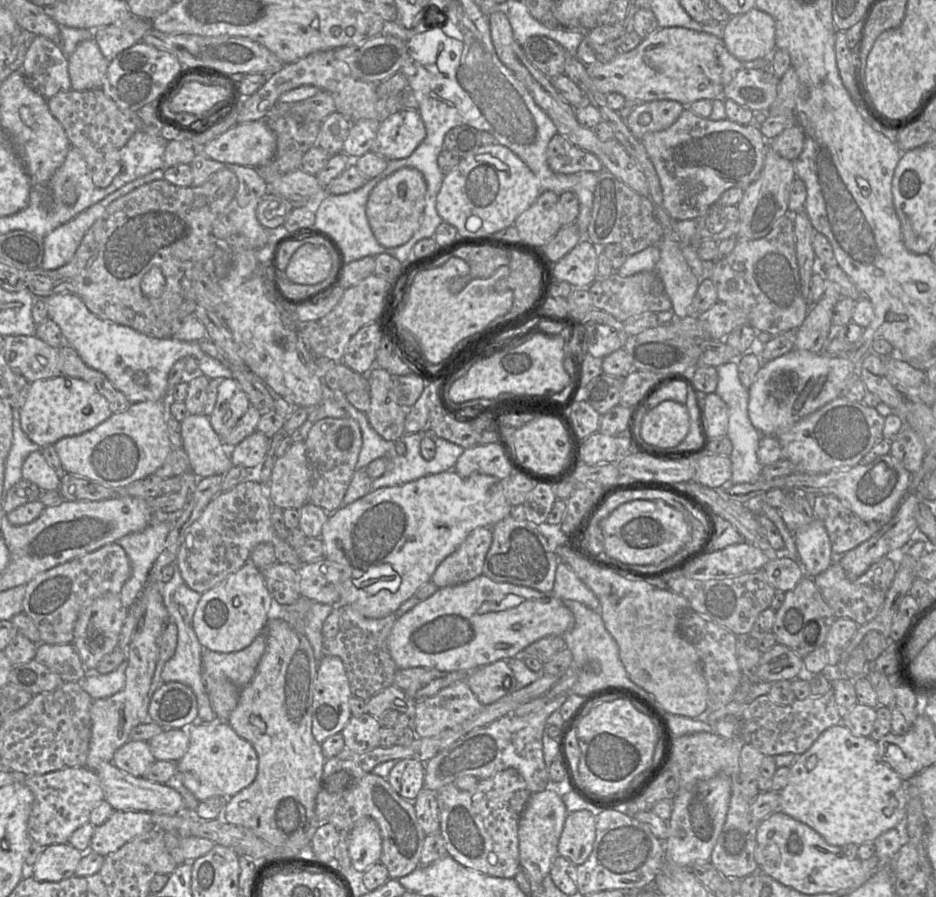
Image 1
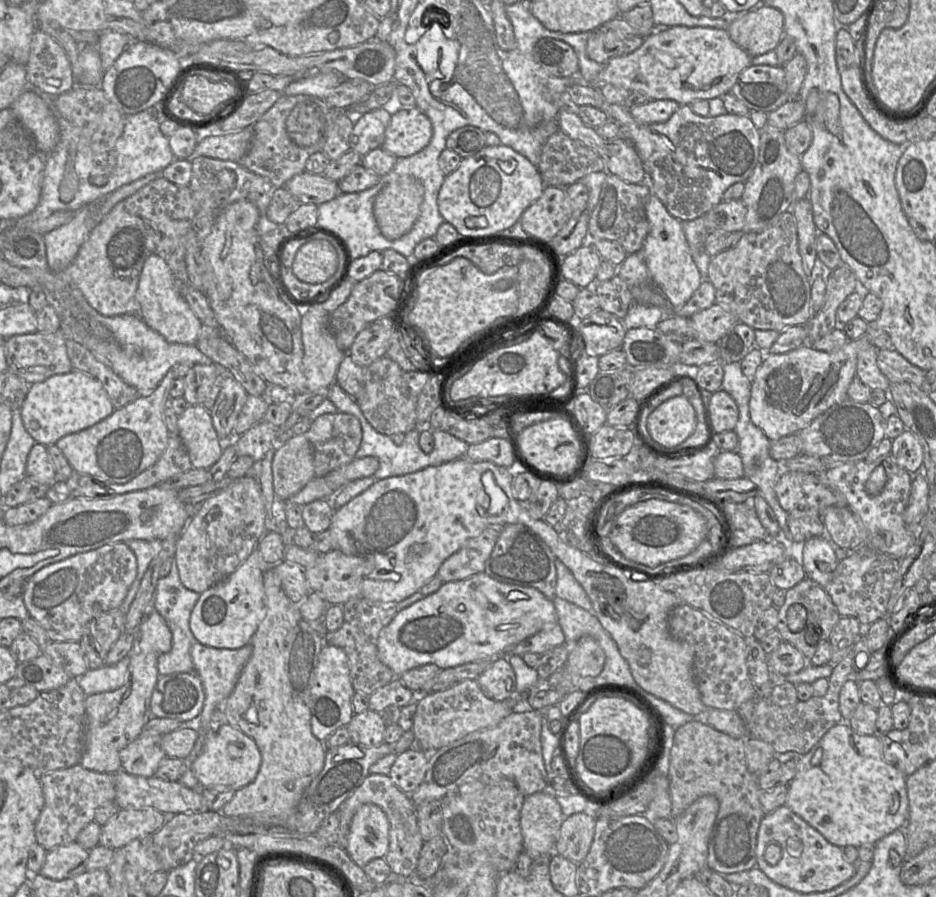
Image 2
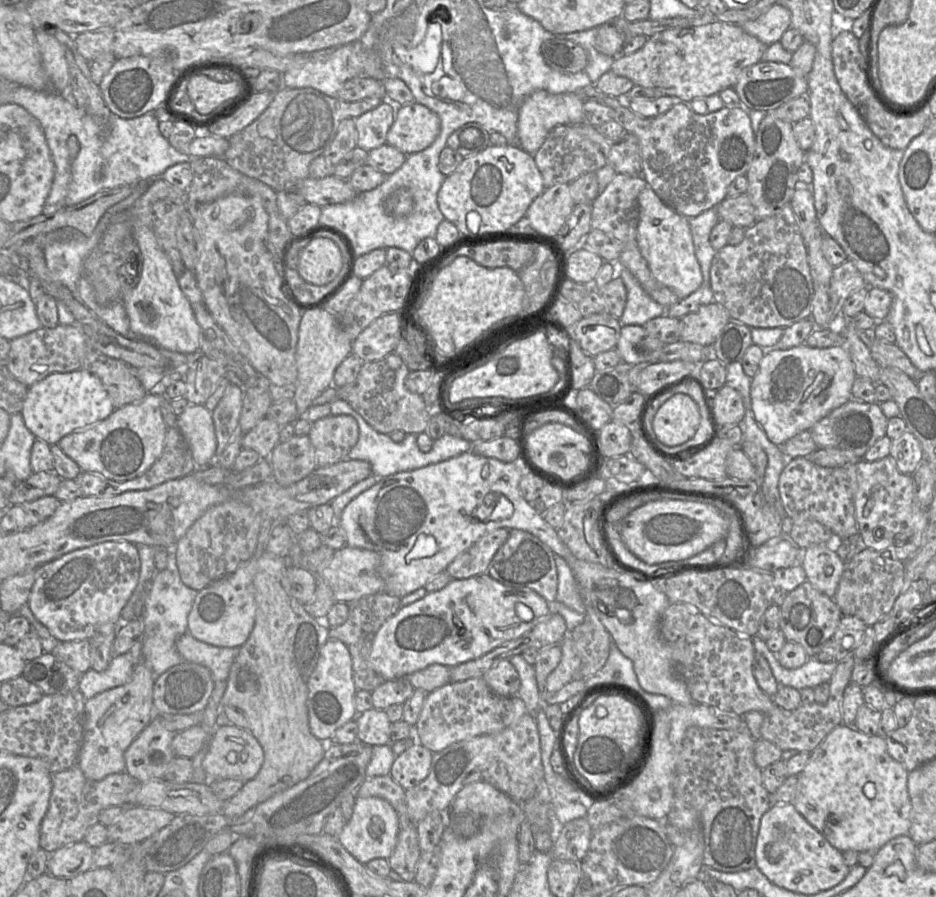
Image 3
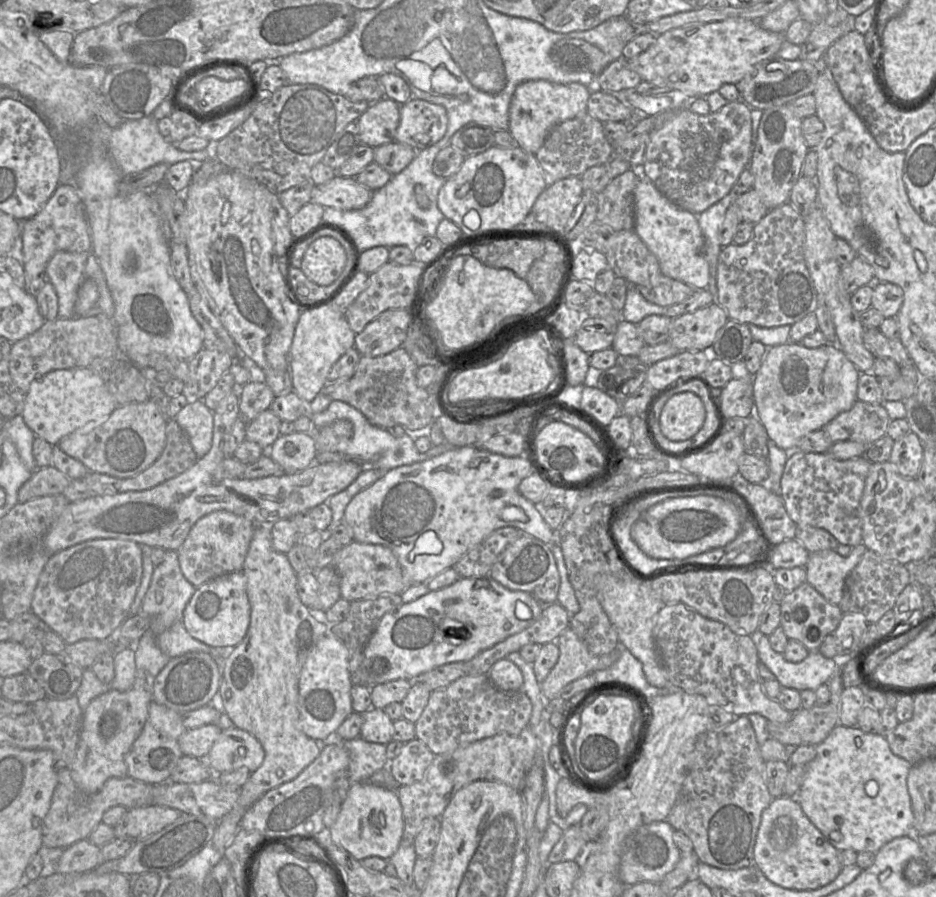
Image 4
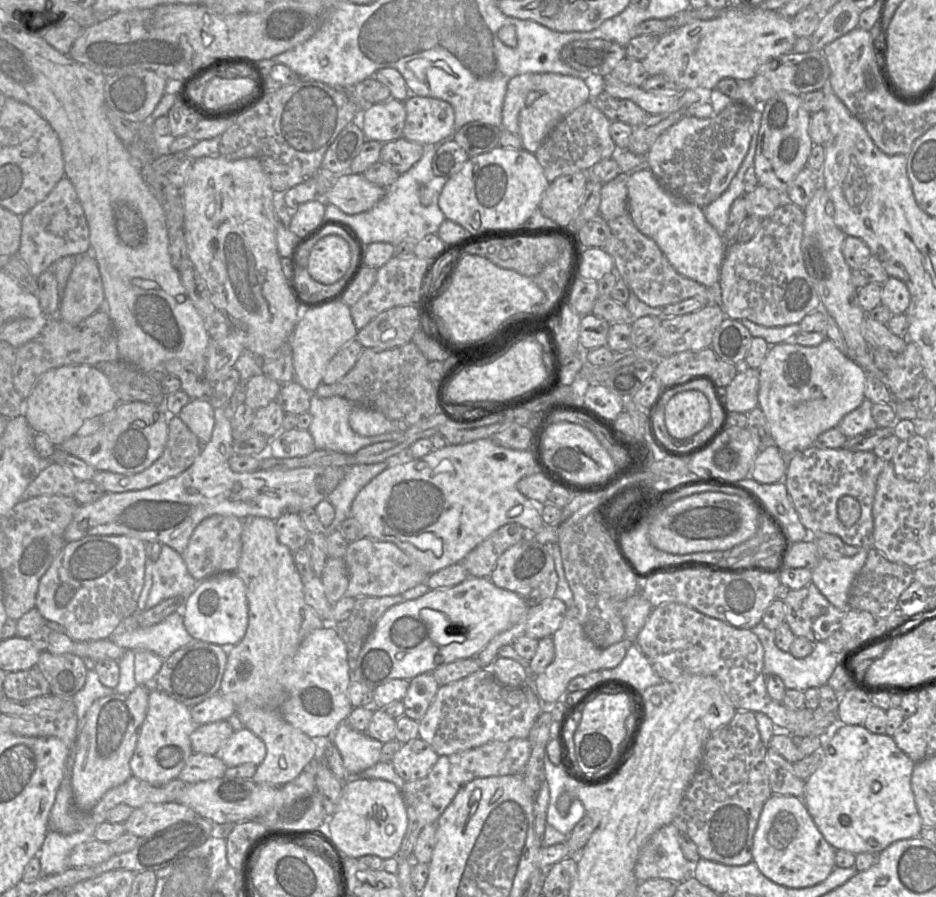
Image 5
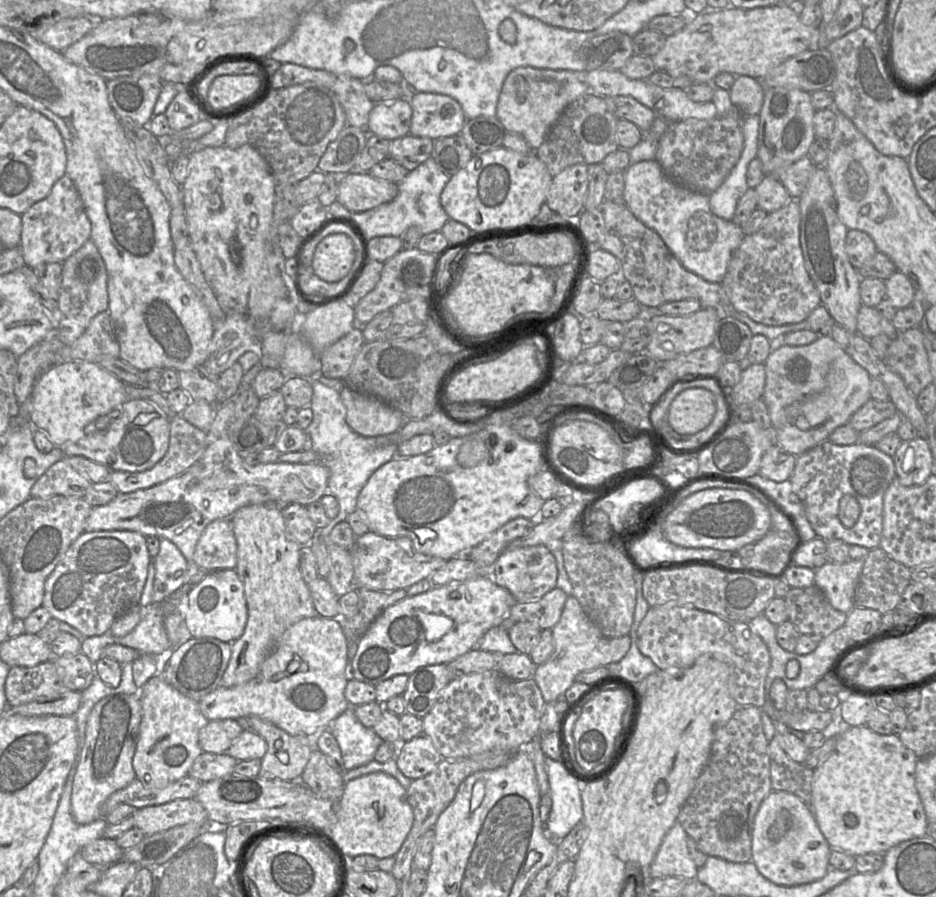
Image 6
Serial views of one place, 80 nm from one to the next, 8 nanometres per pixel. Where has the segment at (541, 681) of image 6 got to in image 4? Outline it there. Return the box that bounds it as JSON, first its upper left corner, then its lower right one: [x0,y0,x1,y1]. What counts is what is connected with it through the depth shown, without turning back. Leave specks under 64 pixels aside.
[540,626,620,701]

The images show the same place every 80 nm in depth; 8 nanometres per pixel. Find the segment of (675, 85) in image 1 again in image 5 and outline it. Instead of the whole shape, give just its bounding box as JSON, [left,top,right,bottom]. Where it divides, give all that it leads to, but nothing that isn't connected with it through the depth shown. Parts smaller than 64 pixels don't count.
[642,9,797,90]

